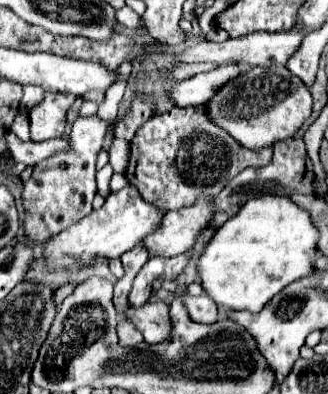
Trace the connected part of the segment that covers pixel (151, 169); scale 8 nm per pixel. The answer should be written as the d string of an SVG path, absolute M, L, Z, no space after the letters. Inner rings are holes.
M173 107L171 111L151 117L137 129L131 141L131 159L125 175L127 181L139 189L141 197L147 203L153 203L161 211L169 211L189 207L191 203L195 203L195 195L215 197L221 187L239 171L247 167L265 167L271 161L271 155L271 147L265 147L263 151L251 151L241 147L235 139L231 139L231 135L227 135L227 131L221 131L221 127L215 127L215 123L211 123L205 107Z

